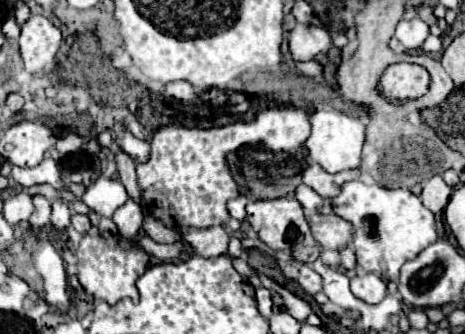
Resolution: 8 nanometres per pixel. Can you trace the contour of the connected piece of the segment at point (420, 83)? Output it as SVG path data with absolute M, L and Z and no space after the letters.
M407 62L389 66L383 78L379 80L379 88L389 100L419 98L427 92L427 86L429 86L427 70L423 66L407 64Z

